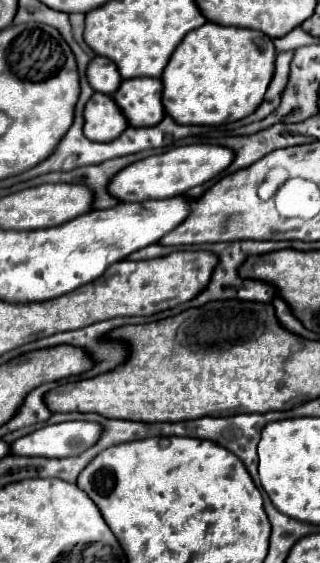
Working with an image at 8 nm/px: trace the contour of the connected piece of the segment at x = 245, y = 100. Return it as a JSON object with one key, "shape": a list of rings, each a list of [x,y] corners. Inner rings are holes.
{"shape":[[[206,22],[202,28],[188,32],[170,56],[160,80],[162,80],[162,104],[164,110],[178,122],[178,124],[204,124],[204,126],[218,126],[224,122],[236,122],[246,118],[258,104],[266,92],[266,84],[270,84],[270,76],[274,74],[274,60],[276,50],[272,38],[262,32],[236,28],[236,26],[220,26],[214,22]]]}

